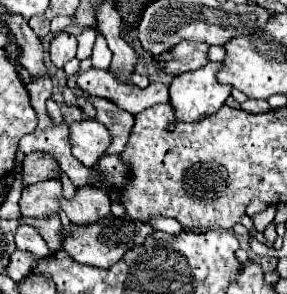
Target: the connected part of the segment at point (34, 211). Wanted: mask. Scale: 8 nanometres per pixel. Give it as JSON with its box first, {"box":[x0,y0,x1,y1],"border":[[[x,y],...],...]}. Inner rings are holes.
{"box":[20,180,62,218],"border":[[[58,180],[36,182],[28,188],[24,188],[24,192],[22,192],[22,198],[20,198],[22,216],[44,218],[44,216],[48,216],[48,212],[56,214],[60,210],[60,206],[58,206],[60,198],[62,198],[62,190],[60,190]]]}

